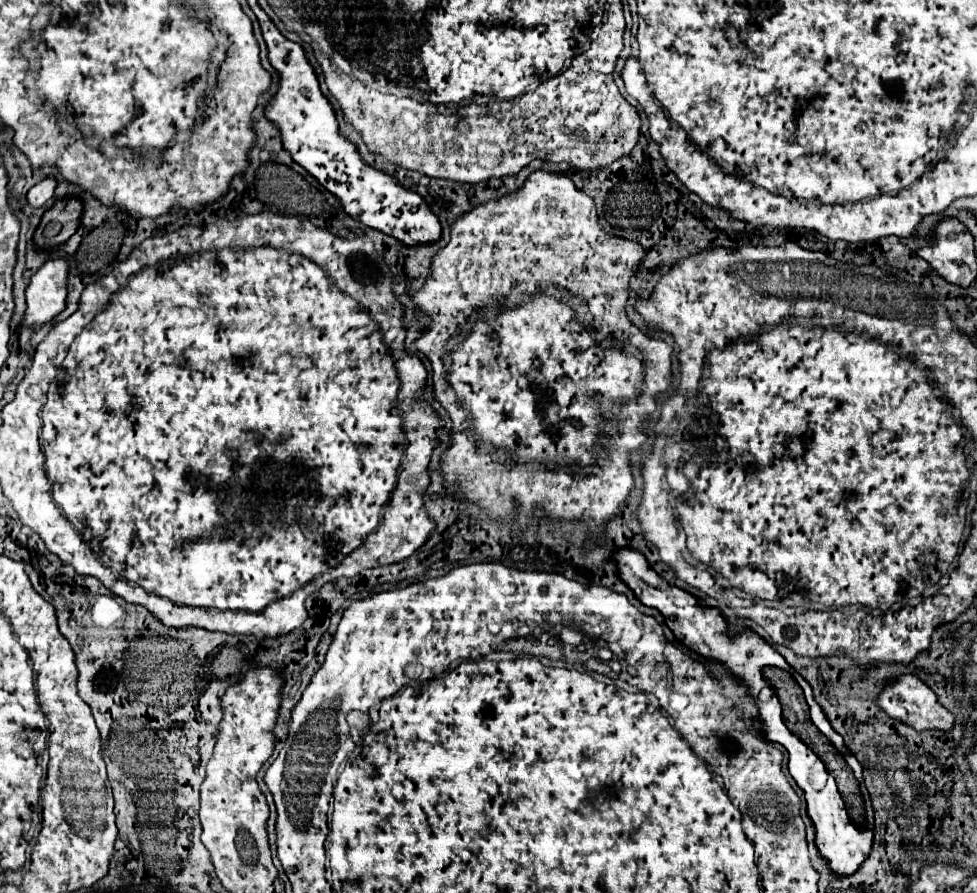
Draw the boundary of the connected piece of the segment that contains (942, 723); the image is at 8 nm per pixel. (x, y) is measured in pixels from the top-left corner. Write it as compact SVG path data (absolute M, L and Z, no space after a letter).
M904 674L902 678L898 678L896 682L888 682L886 688L882 690L880 698L878 698L878 706L892 718L912 726L914 730L922 732L922 730L942 730L942 732L950 732L954 726L954 714L950 710L946 710L936 694L916 676L912 674Z

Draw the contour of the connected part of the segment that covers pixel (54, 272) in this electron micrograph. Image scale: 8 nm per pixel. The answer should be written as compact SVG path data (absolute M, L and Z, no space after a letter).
M52 256L44 262L44 266L30 278L30 286L26 288L26 314L22 324L28 328L38 328L56 314L66 308L66 292L68 292L68 264L62 256Z

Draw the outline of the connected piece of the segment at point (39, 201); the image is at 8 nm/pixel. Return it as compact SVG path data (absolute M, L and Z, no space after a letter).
M46 176L42 182L38 182L36 186L32 186L28 190L28 204L34 208L40 208L44 204L48 204L54 198L54 188L56 188L56 178L54 176Z

